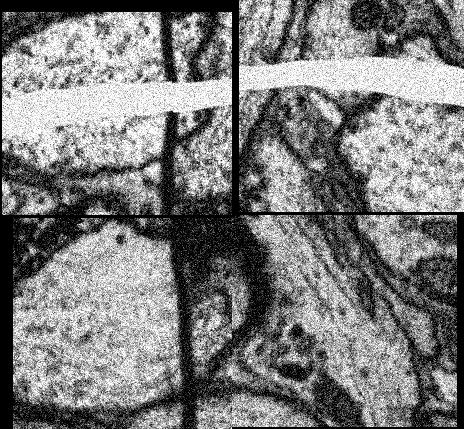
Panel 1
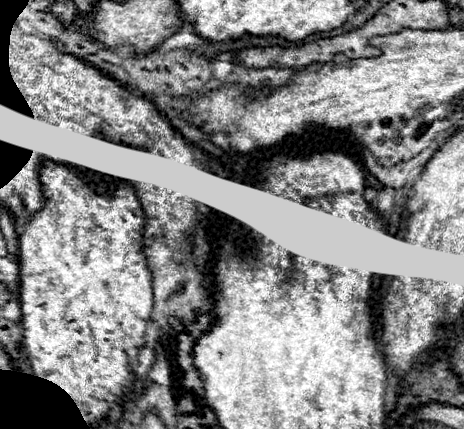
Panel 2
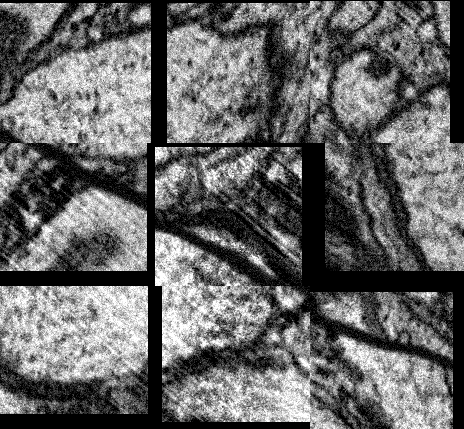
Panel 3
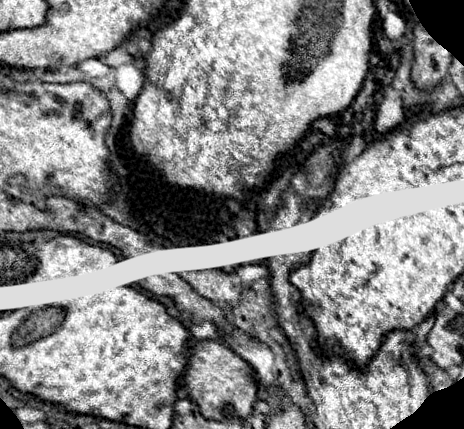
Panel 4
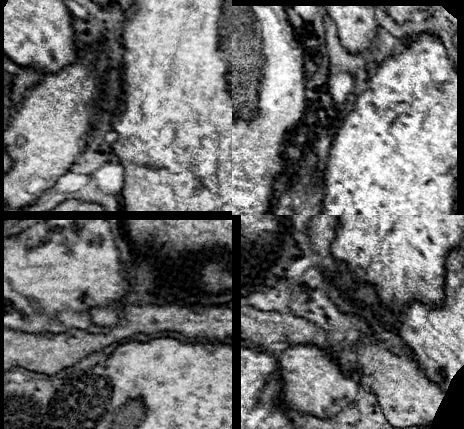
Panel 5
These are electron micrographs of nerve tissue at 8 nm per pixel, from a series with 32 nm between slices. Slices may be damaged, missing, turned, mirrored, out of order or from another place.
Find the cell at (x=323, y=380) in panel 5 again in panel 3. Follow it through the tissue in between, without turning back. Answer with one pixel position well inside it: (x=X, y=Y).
(x=365, y=87)

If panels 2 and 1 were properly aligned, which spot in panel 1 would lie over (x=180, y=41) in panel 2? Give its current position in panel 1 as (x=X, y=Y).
(x=332, y=115)

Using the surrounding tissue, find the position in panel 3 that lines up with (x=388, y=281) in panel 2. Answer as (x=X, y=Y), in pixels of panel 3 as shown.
(x=227, y=366)

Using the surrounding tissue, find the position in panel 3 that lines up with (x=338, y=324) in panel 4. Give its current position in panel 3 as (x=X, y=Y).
(x=262, y=73)

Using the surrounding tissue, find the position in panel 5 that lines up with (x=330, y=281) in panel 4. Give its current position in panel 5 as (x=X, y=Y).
(x=367, y=235)

